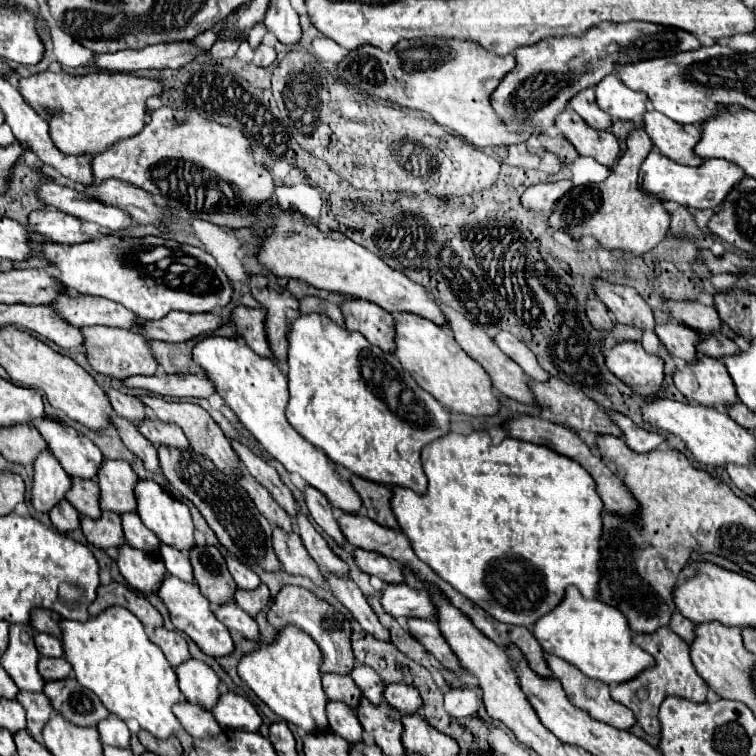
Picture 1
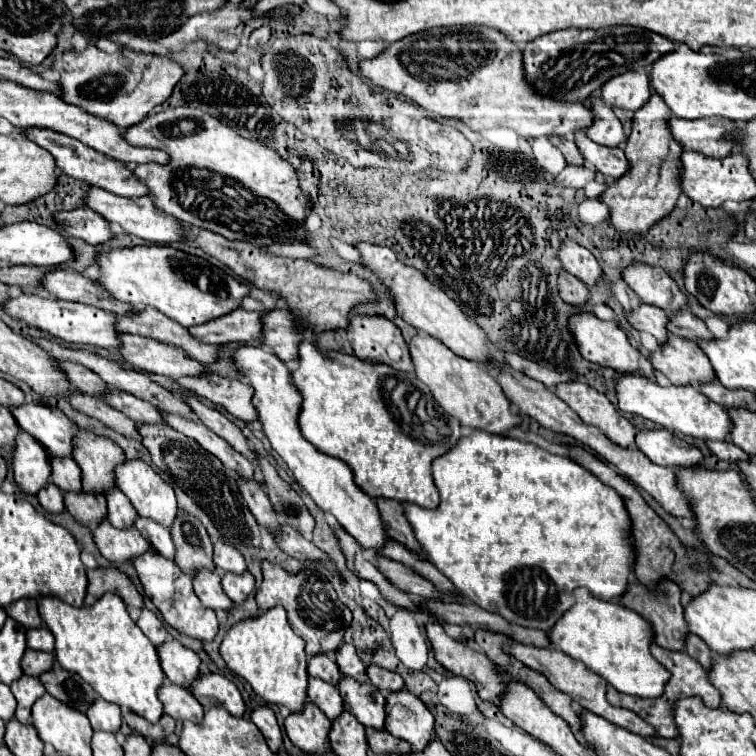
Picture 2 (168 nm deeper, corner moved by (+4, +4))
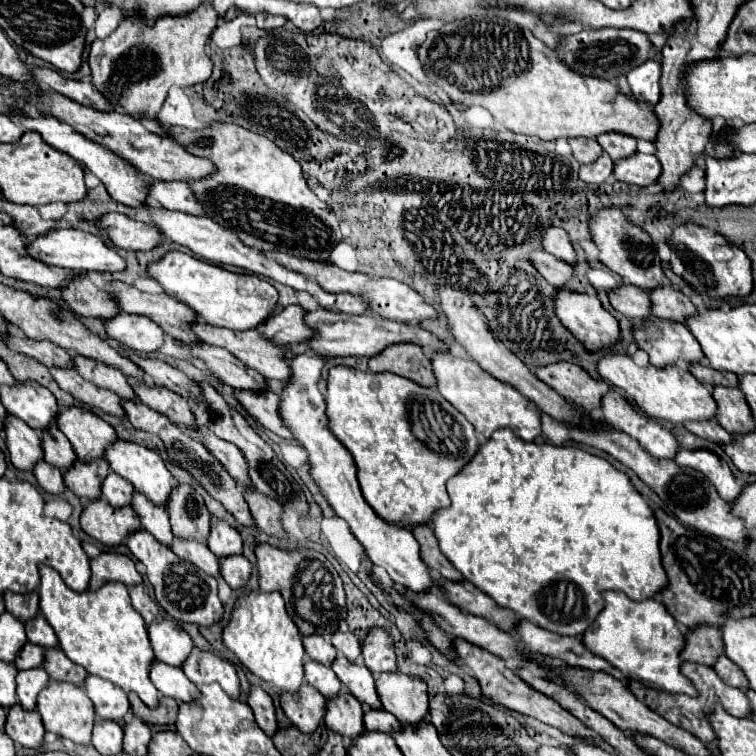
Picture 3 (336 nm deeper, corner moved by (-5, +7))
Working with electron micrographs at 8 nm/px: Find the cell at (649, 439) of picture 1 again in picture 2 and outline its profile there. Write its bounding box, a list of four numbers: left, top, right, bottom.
[636,429,704,467]

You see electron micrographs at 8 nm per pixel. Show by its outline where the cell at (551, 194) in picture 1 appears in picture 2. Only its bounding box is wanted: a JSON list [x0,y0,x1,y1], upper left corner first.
[556,165,596,189]

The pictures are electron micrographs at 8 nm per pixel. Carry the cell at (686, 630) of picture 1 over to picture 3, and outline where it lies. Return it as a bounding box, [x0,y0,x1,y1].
[713,654,749,690]

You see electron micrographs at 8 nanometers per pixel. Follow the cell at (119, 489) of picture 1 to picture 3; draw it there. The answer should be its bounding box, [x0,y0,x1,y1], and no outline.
[57,406,117,462]

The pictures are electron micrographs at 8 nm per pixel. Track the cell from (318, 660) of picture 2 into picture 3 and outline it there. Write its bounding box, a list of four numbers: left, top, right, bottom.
[303,636,337,666]

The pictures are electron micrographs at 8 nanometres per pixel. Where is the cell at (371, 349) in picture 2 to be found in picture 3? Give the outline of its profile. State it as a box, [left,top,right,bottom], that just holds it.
[369,342,435,386]

